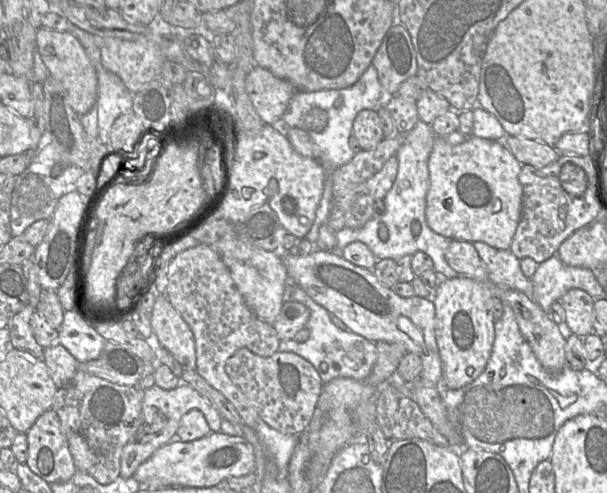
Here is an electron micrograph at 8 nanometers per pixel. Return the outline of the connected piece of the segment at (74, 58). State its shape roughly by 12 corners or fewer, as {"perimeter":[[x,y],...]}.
{"perimeter":[[39,28],[48,75],[79,116],[97,100],[97,75],[68,31]]}

